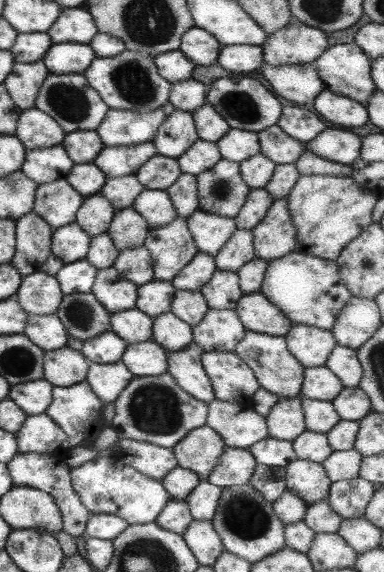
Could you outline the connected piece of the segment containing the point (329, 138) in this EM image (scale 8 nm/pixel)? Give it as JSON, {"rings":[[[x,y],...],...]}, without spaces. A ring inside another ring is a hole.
{"rings":[[[323,130],[313,140],[304,143],[307,151],[337,164],[350,165],[359,159],[361,138],[343,130]]]}

